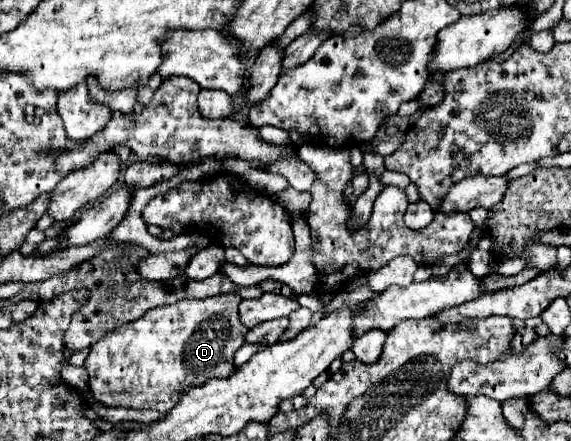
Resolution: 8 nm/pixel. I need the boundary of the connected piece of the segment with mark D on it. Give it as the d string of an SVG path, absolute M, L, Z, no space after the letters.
M218 294L208 300L180 300L176 304L154 308L146 312L140 320L132 324L122 324L116 332L108 332L104 340L96 342L90 348L86 368L90 374L90 390L96 400L106 406L122 406L122 408L136 408L136 410L160 410L168 412L180 400L182 392L188 388L204 384L210 378L228 378L236 372L232 362L234 352L244 346L244 336L248 328L240 324L238 316L238 294Z

